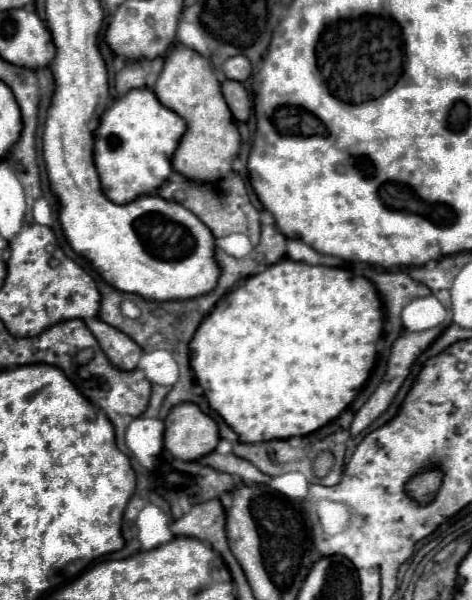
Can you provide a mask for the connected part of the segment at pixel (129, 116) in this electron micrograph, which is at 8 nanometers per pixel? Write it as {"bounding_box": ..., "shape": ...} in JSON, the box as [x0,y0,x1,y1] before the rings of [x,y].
{"bounding_box":[95,89,185,203],"shape":[[[131,89],[113,101],[95,131],[95,167],[103,193],[113,203],[129,203],[139,195],[153,195],[173,173],[171,155],[185,133],[185,121],[163,107],[151,89]]]}

